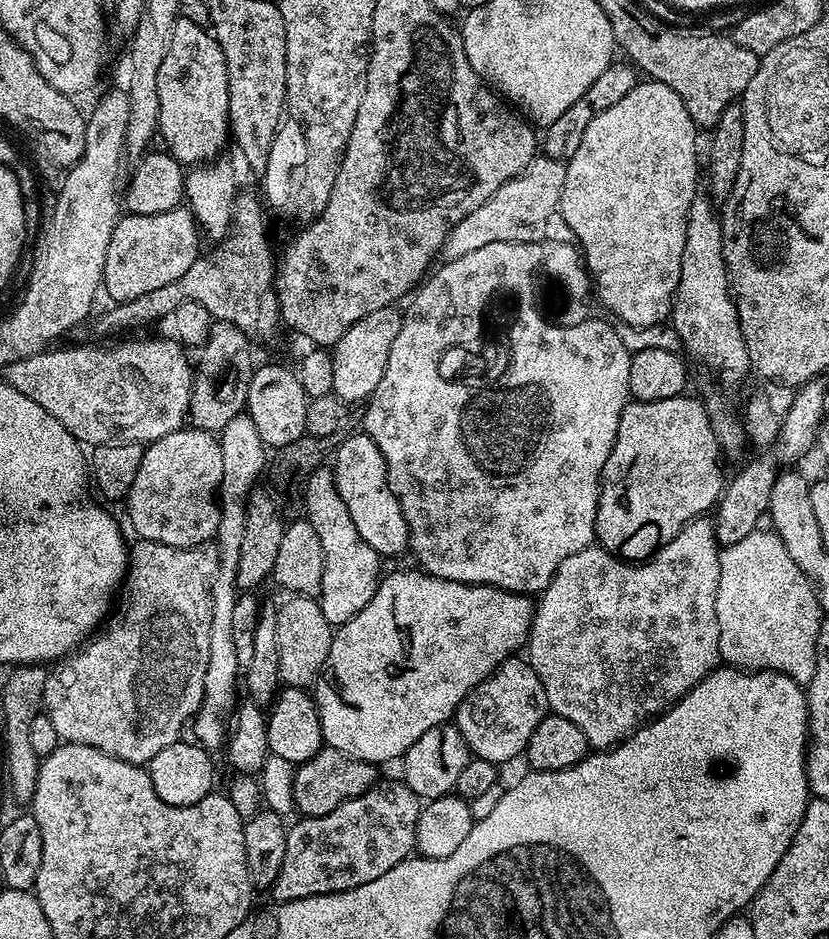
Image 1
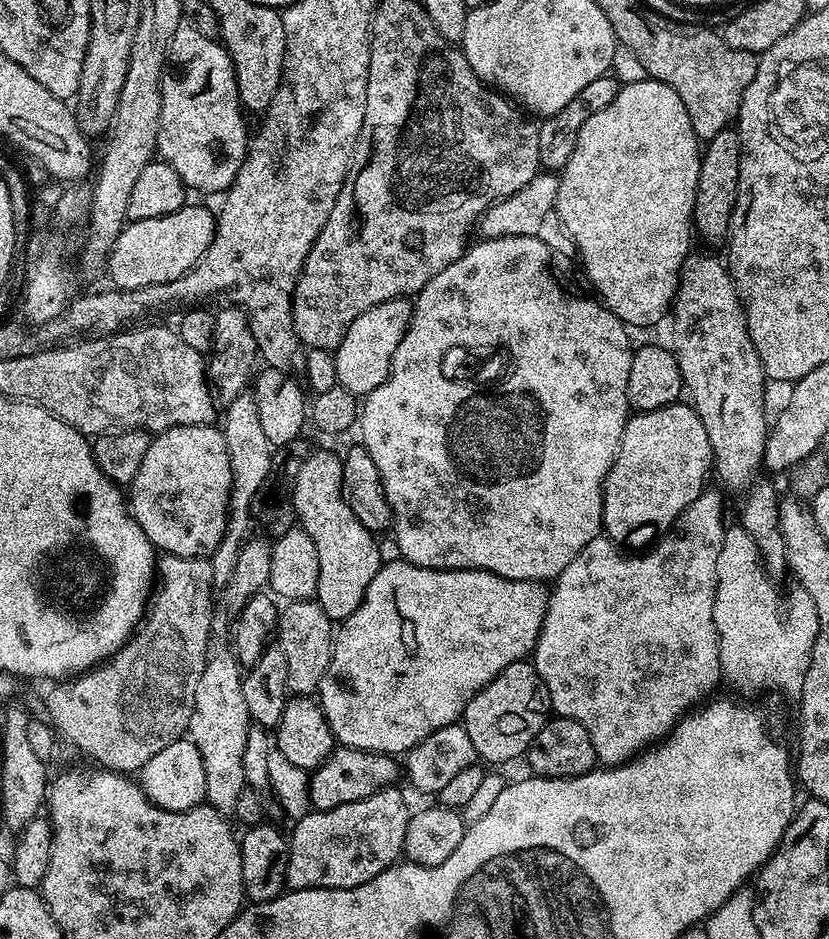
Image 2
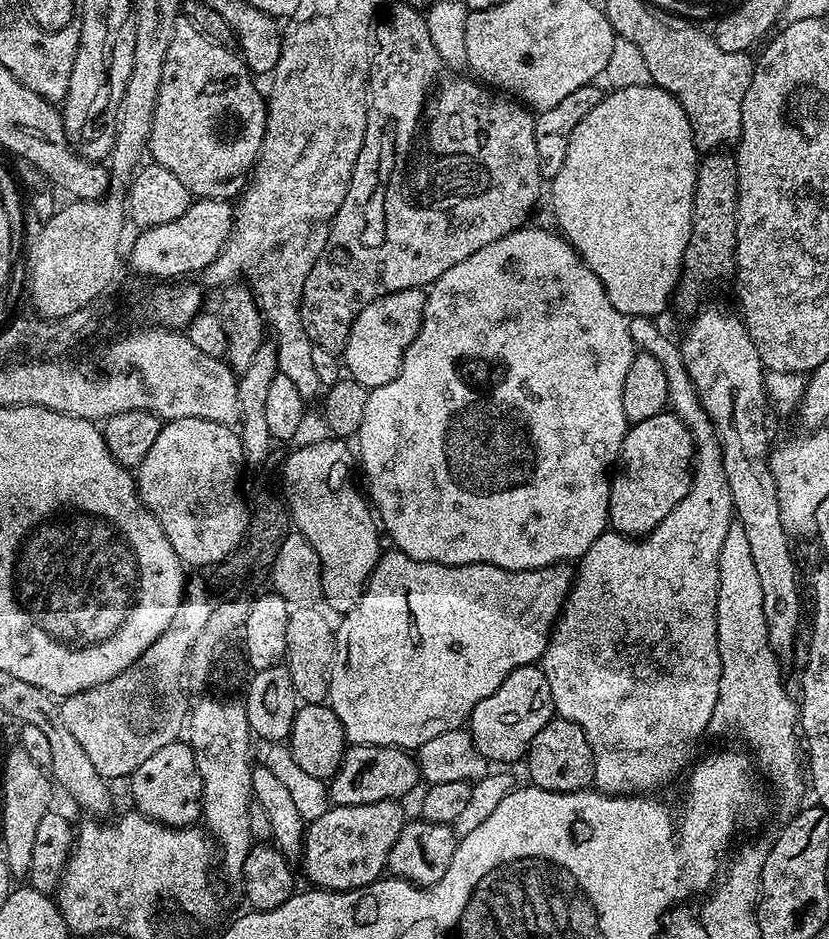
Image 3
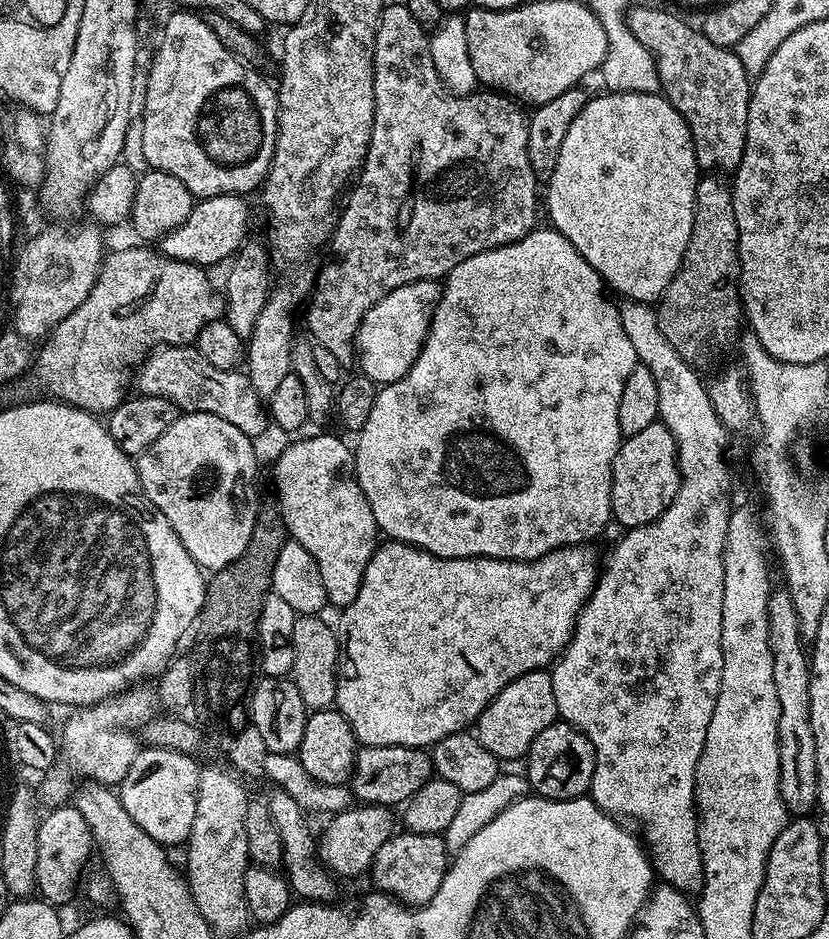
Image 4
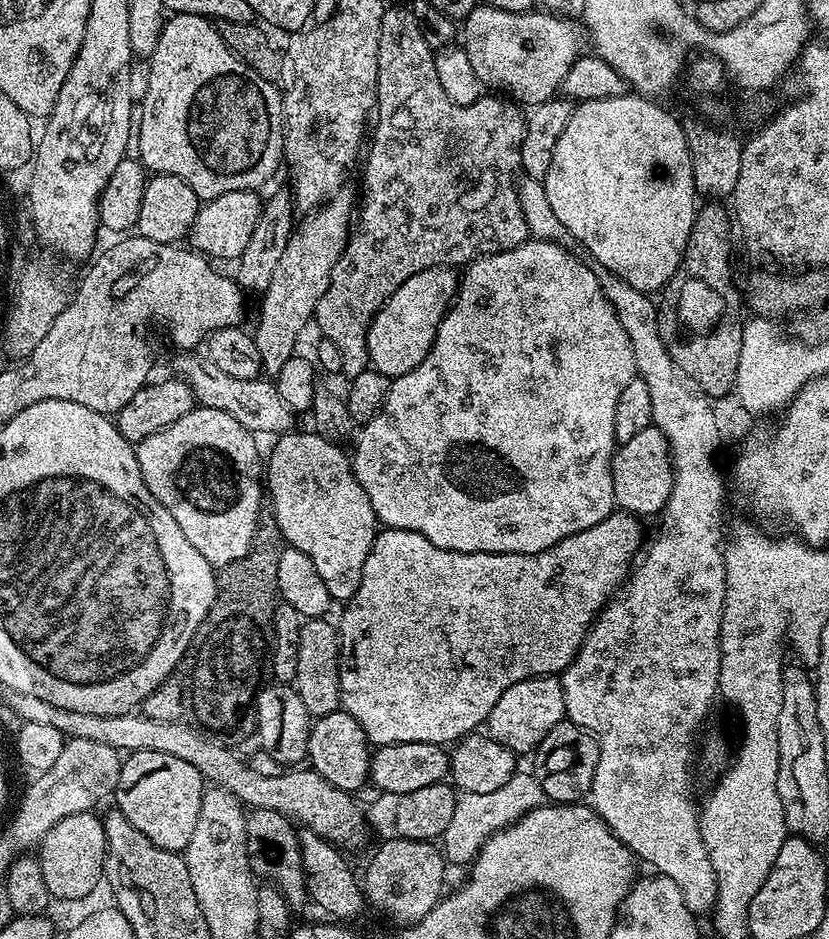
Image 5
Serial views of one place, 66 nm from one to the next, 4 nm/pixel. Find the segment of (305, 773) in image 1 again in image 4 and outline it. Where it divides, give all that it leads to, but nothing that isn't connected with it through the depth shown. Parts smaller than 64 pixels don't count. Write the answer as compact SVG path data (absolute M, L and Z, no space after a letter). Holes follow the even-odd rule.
M410 746L361 747L356 754L356 764L352 768L350 789L357 801L365 805L403 805L427 780L433 779L431 755L423 748Z

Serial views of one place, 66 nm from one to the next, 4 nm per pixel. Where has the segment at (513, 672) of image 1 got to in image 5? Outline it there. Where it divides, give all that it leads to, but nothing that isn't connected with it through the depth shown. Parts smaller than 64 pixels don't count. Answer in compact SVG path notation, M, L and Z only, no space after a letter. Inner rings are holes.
M535 676L510 686L502 698L494 702L494 710L490 710L486 721L486 732L498 743L506 745L511 752L531 753L542 742L542 738L554 730L554 726L564 721L565 710L566 702L559 679L556 676Z

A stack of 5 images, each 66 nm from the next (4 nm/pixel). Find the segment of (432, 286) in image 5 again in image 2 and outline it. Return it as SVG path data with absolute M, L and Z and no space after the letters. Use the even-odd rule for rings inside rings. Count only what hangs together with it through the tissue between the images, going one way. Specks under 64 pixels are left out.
M408 298L378 302L378 306L370 306L346 330L342 342L334 350L336 358L336 383L357 398L363 398L378 386L392 369L394 350L398 350L398 342L406 334L412 317L413 301Z

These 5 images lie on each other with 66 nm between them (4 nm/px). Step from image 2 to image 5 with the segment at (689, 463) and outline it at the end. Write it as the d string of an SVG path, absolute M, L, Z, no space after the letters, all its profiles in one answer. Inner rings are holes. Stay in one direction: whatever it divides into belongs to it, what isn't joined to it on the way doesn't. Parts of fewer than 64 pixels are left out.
M654 426L647 428L639 434L634 434L634 438L630 438L630 442L617 447L616 453L612 456L612 481L614 482L614 498L617 509L630 512L637 518L652 516L655 512L656 515L663 513L672 489L672 452L668 448L662 430L658 430Z

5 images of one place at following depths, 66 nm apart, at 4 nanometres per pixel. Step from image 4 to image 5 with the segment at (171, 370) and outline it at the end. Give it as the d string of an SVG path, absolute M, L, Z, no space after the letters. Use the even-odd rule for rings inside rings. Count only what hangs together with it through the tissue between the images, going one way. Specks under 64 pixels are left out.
M184 354L177 362L176 368L184 383L190 386L195 403L205 408L222 410L230 414L230 418L238 418L242 426L246 426L249 432L272 432L271 434L283 434L293 431L294 413L286 402L278 394L275 383L268 378L243 380L242 378L230 378L230 374L222 374L218 366L214 366L207 358L196 357L196 354Z

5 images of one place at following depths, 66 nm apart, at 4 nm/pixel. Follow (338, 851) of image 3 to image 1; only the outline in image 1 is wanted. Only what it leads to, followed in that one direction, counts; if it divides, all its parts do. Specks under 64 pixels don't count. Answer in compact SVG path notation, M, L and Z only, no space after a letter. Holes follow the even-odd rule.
M396 780L377 782L366 794L342 802L325 816L297 819L297 824L288 828L286 858L282 858L282 870L272 883L271 899L297 900L366 886L409 859L416 846L422 801L407 784Z

